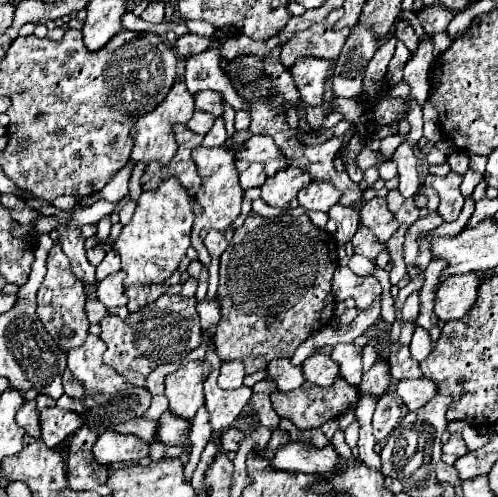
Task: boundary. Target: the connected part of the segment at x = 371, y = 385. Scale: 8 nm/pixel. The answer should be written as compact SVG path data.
M378 356L378 360L374 362L374 366L364 372L362 382L360 382L360 390L366 390L374 396L382 396L392 384L392 376L390 376L390 364L388 358Z

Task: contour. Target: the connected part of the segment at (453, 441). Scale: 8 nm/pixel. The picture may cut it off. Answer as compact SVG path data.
M452 434L450 436L450 440L444 444L444 454L456 454L456 456L464 456L466 452L468 452L468 446L466 446L466 442L462 440L462 436L460 434Z

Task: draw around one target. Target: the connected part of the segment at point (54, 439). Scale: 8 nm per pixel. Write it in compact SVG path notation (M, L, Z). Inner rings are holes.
M54 406L44 408L40 412L40 426L42 426L42 440L46 442L46 446L54 448L82 426L82 418L76 412L60 410Z

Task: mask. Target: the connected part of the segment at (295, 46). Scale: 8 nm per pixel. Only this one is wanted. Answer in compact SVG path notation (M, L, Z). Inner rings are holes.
M343 8L332 10L327 17L312 24L310 28L296 32L280 50L280 64L284 68L290 68L296 58L302 56L314 56L324 60L336 60L342 46L344 46L344 34L348 30L334 30L334 24L343 16Z

